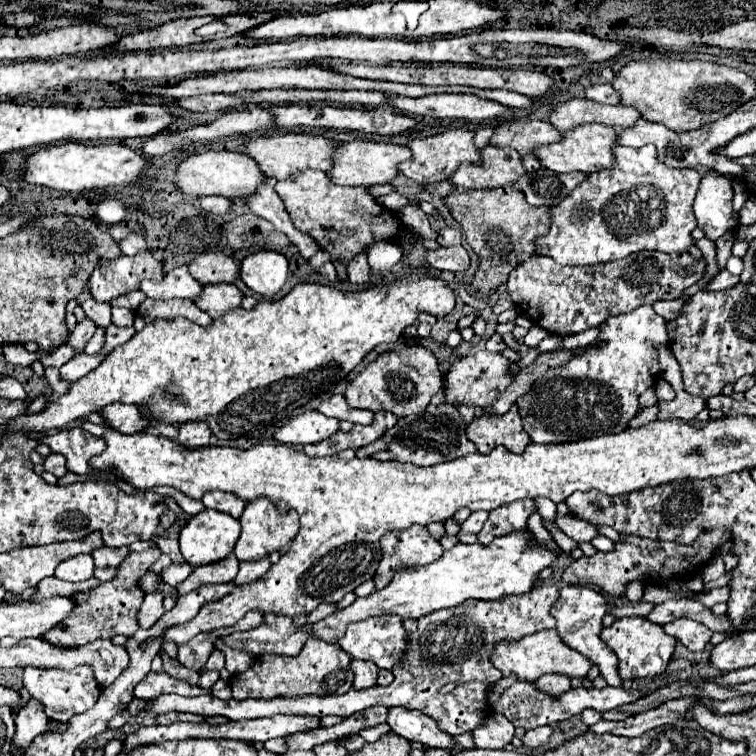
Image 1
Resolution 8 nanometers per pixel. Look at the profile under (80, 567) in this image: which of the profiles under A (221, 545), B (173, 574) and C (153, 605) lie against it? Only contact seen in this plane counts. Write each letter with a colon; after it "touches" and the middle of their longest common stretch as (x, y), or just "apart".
A: apart
B: apart
C: apart

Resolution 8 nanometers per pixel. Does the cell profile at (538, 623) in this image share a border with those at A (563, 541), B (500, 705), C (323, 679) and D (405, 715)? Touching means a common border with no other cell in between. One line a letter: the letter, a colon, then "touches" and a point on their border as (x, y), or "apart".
A: apart
B: touches (487, 694)
C: touches (291, 697)
D: touches (424, 714)

